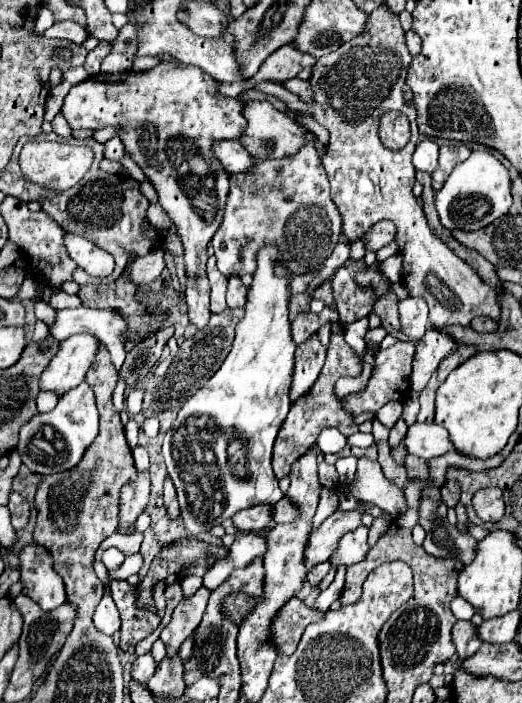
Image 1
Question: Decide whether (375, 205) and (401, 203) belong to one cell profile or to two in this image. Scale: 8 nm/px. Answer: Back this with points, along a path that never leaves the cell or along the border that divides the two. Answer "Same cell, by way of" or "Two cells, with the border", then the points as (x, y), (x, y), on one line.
Same cell, by way of (387, 208)

